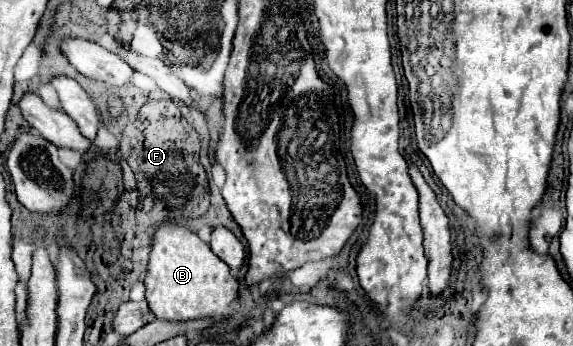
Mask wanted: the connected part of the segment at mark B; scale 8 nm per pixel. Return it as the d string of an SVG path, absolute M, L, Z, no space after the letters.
M163 221L155 229L143 285L145 285L147 305L157 319L187 321L197 317L223 319L231 315L231 303L237 299L239 283L231 275L229 267L233 271L239 271L239 267L243 265L245 251L241 241L225 227L215 227L211 231L209 245L201 241L191 229L177 225L173 221Z

